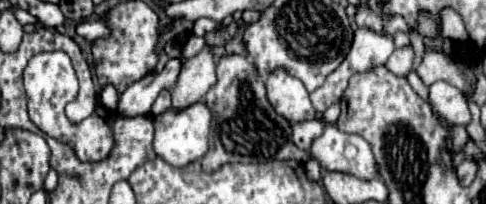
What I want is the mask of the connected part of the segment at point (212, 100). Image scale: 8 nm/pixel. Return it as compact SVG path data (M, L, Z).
M224 55L216 65L216 77L216 85L210 87L204 97L212 111L210 149L202 159L202 169L206 173L216 171L224 163L266 163L274 159L306 161L306 151L300 151L292 143L290 123L274 111L266 99L264 79L244 55Z

